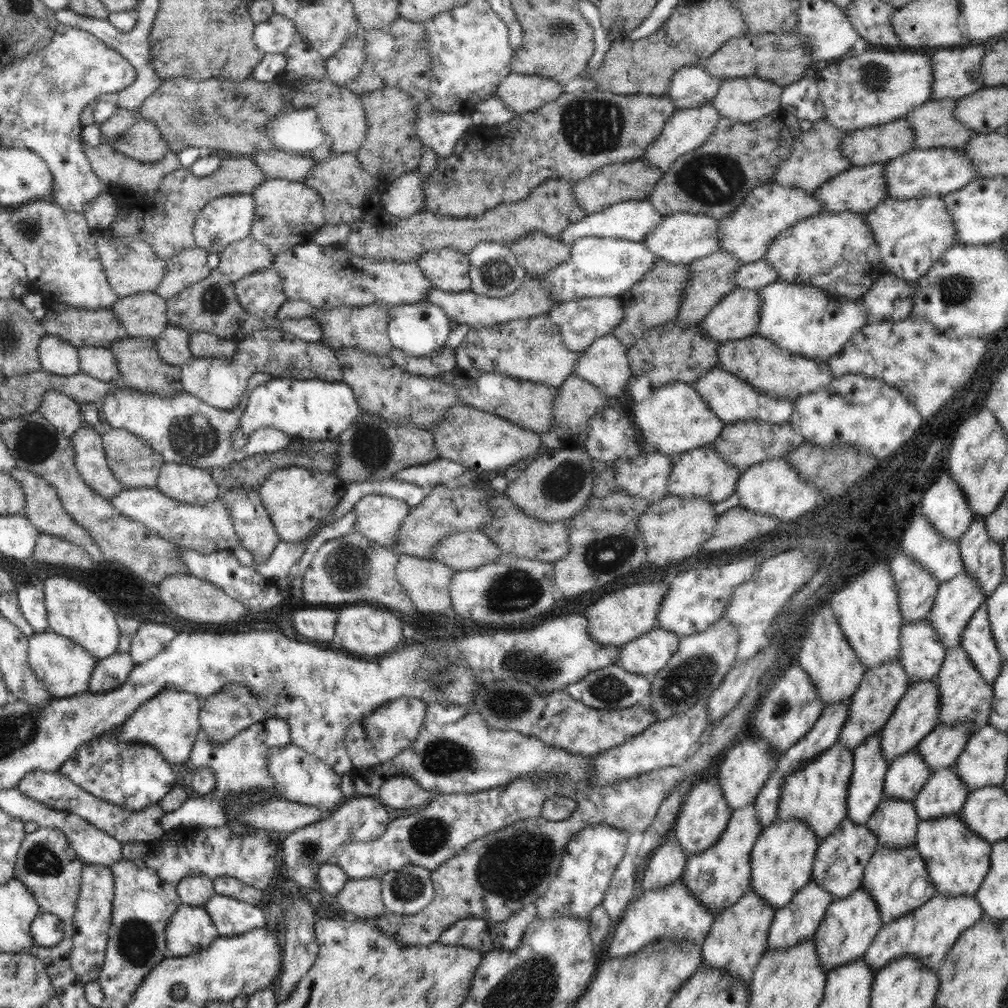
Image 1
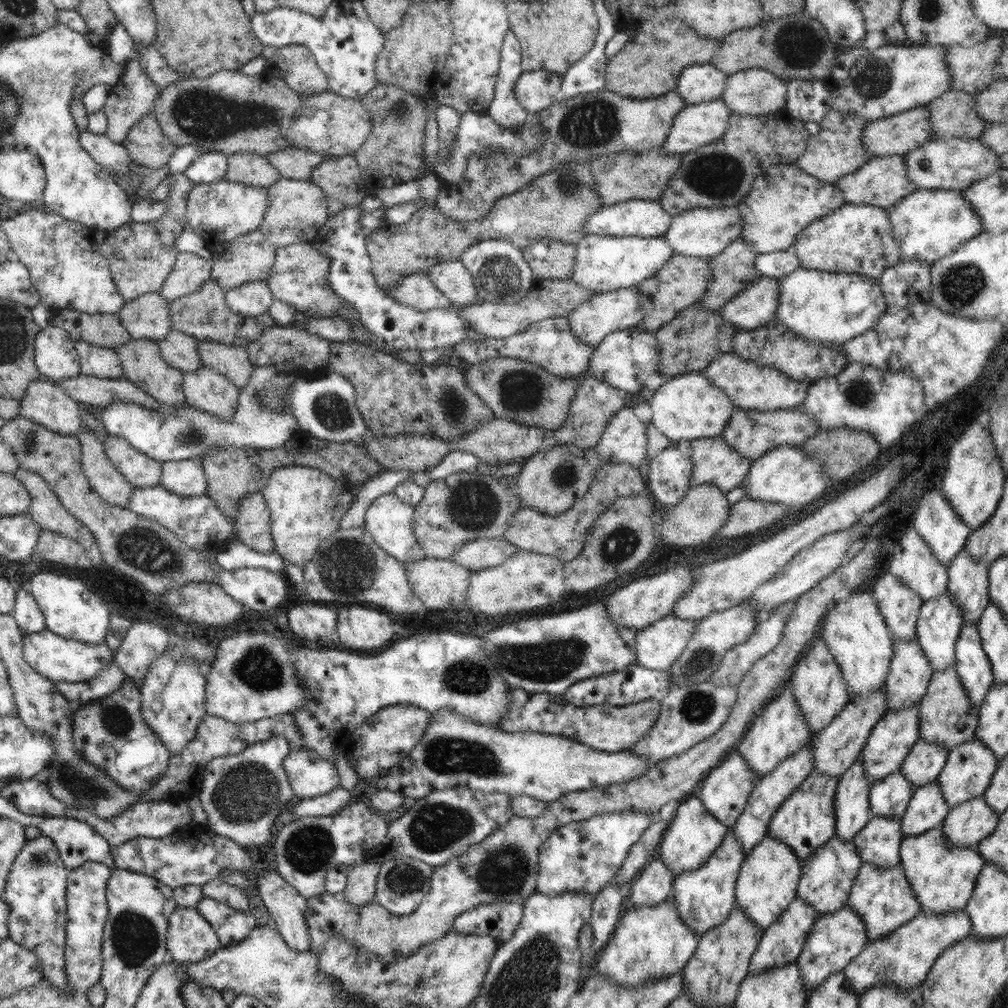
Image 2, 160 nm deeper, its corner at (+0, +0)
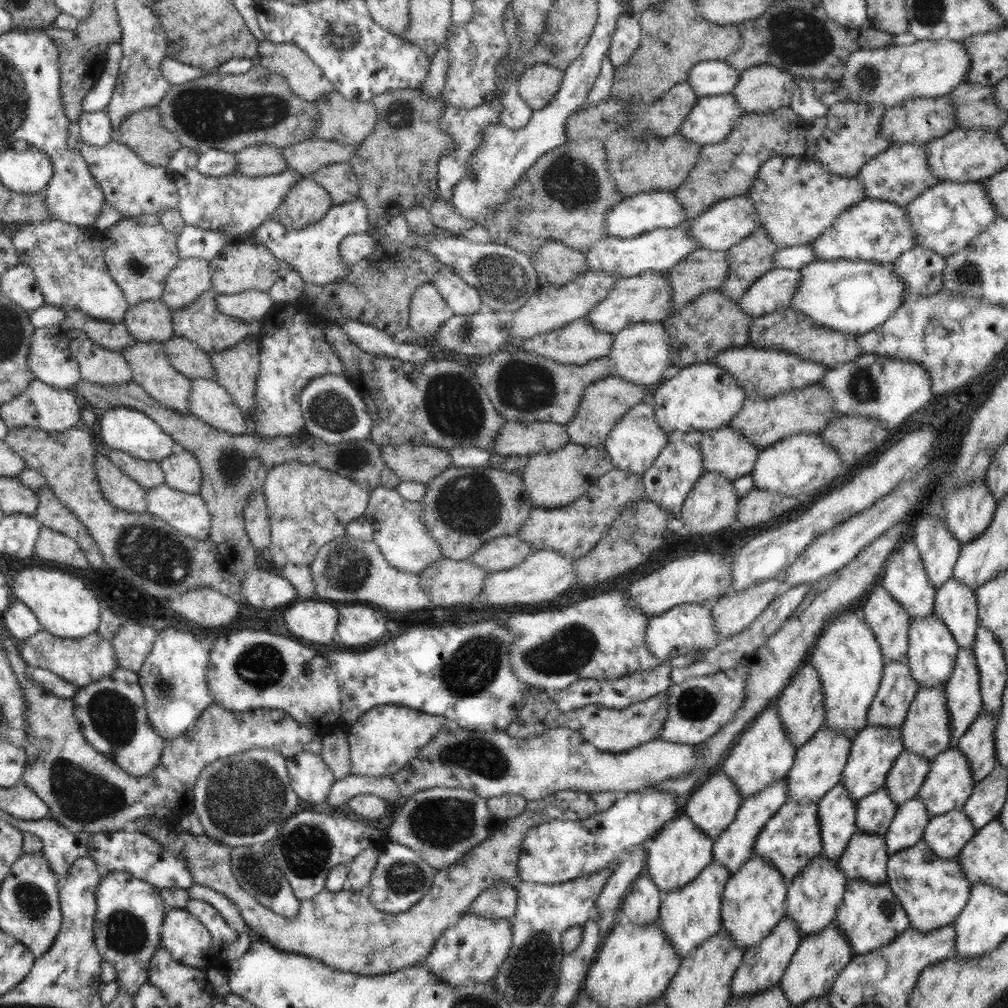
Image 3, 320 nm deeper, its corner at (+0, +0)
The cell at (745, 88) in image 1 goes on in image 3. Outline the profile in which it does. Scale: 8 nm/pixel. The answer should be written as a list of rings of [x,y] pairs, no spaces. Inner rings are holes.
[[[758,65],[739,73],[739,79],[731,92],[736,102],[746,113],[766,113],[791,103],[792,91],[797,78],[774,65]]]

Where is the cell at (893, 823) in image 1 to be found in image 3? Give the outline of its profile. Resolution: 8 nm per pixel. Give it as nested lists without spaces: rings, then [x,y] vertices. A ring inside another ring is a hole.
[[[860,831],[850,837],[849,845],[837,863],[847,882],[867,880],[870,884],[883,884],[888,882],[888,857],[884,835]]]

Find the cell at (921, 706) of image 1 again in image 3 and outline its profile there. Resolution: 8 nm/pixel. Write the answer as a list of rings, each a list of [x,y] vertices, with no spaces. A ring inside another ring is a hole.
[[[869,724],[854,737],[851,742],[846,766],[841,774],[841,784],[850,793],[852,801],[858,802],[883,786],[886,775],[894,764],[894,760],[905,750],[901,740],[902,733],[900,733],[899,729],[888,729]]]

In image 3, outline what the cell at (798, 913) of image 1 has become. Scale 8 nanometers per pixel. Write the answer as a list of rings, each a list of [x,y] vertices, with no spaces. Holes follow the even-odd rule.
[[[784,916],[760,944],[756,947],[746,948],[744,951],[742,962],[731,980],[731,998],[743,998],[749,994],[758,994],[778,985],[792,955],[800,946],[801,940],[802,936],[799,935],[799,928],[797,928],[795,920]]]

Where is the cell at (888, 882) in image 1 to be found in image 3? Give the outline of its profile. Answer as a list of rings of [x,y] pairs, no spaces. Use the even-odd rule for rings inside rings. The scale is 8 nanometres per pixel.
[[[851,880],[835,914],[835,924],[852,945],[855,954],[878,950],[894,941],[909,927],[907,912],[901,907],[887,883],[870,884],[867,880]]]

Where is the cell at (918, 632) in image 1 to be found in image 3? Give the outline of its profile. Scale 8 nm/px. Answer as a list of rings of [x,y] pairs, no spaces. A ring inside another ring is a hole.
[[[907,658],[886,662],[880,688],[868,709],[867,723],[876,727],[900,729],[918,690],[920,685],[910,673]]]

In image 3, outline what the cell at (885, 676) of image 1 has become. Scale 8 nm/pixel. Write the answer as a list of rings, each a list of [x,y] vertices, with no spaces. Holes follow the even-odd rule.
[[[821,728],[816,735],[812,736],[802,746],[797,747],[795,754],[794,764],[792,768],[787,772],[787,801],[794,801],[796,803],[818,803],[827,792],[834,788],[841,782],[841,774],[846,766],[848,755],[851,749],[851,742],[854,737],[850,739],[846,733],[838,733],[832,729]]]

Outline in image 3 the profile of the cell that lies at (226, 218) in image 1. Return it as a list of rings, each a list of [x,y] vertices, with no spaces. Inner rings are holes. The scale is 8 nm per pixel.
[[[192,162],[175,179],[178,190],[177,208],[185,224],[225,232],[233,238],[244,236],[271,219],[284,197],[300,180],[300,173],[288,168],[276,173],[276,176],[204,176],[197,171],[196,164]]]

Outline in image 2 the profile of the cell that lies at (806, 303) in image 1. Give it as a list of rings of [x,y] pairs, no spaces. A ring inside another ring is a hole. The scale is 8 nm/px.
[[[800,267],[779,279],[776,321],[811,343],[843,345],[847,340],[875,328],[889,310],[879,281],[866,275]]]

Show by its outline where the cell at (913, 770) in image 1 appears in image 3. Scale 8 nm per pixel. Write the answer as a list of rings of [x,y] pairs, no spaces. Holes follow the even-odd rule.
[[[882,786],[876,792],[860,799],[857,802],[857,808],[856,824],[858,832],[883,836],[898,810],[898,805],[892,801],[892,797]]]

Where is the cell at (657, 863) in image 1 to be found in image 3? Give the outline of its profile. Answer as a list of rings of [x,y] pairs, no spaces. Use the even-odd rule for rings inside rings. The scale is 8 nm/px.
[[[643,873],[623,896],[622,910],[632,924],[652,924],[659,920],[663,895],[647,873]]]

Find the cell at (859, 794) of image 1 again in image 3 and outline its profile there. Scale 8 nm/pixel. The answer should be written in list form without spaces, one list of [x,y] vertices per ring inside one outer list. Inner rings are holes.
[[[838,783],[818,802],[817,820],[822,837],[821,854],[829,860],[838,860],[849,845],[850,837],[858,832],[856,824],[857,802]]]

